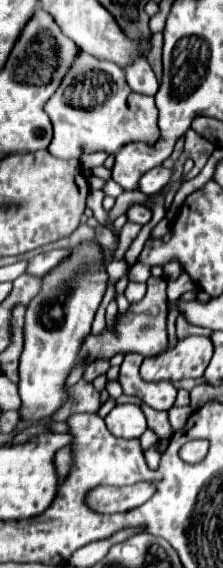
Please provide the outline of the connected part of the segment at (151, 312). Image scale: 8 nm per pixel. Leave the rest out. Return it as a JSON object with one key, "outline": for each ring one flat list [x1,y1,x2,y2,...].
{"outline":[[150,277,148,279,148,293,144,297,144,301,130,305,130,309,124,315,118,315,118,325,116,331,104,329,98,337,88,335,80,357,88,357,92,359,110,359,116,353,140,353,144,357,162,353,164,349,168,349,166,345,166,315,168,315,168,307,166,307,166,279,164,277]]}

